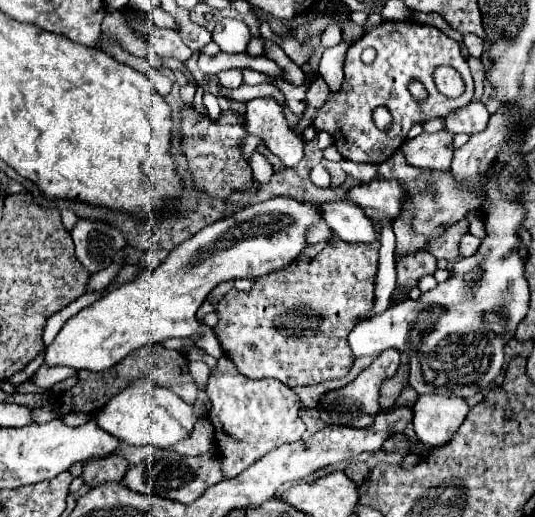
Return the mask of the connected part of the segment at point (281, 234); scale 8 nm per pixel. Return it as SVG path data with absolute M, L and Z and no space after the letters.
M273 197L263 203L247 205L203 227L197 235L177 245L159 267L147 269L133 281L103 293L93 305L71 317L57 333L55 341L45 349L45 363L67 365L77 371L103 371L119 363L119 359L127 357L131 351L169 337L191 339L199 349L219 359L223 349L213 329L203 329L195 319L209 291L229 279L257 279L291 265L301 249L307 247L305 231L319 219L317 205L311 207L291 197Z

